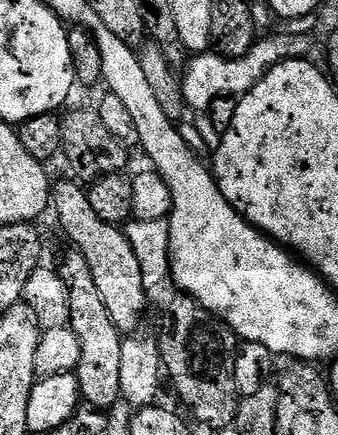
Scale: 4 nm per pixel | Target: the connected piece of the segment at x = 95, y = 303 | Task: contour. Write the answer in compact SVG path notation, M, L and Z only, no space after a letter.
M70 249L58 267L60 278L68 288L70 317L68 325L82 343L82 357L78 359L76 378L80 384L80 396L91 408L108 411L116 401L121 400L118 374L122 363L122 334L114 327L103 304L102 295L95 286L94 275L87 266L82 253Z

